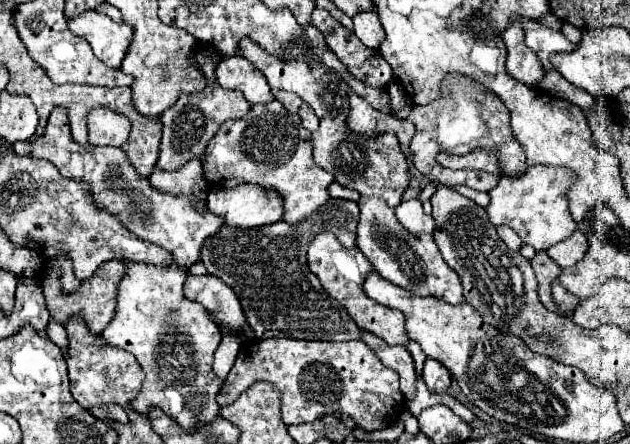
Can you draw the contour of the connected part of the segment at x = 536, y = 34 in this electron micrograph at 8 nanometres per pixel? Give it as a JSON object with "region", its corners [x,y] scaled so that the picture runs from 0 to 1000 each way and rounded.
{"region":[[[817,38],[821,52],[827,52],[827,61],[833,65],[833,97],[843,115],[849,115],[849,124],[856,128],[856,137],[862,142],[862,151],[871,160],[878,155],[871,142],[871,128],[878,119],[890,119],[890,115],[910,115],[913,101],[890,74],[881,65],[871,65],[865,56],[852,56],[849,43],[837,43],[837,38]]]}

